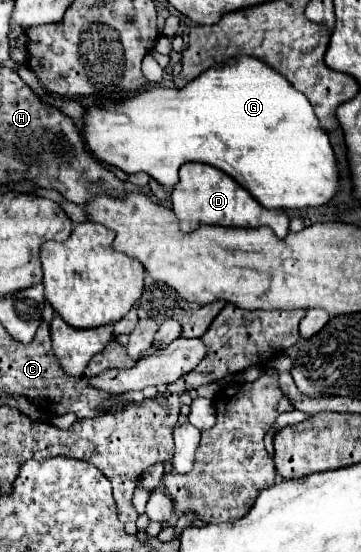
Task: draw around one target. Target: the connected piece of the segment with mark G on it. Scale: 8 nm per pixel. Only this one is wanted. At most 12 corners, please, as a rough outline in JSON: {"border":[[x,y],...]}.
{"border":[[246,55],[84,115],[164,187],[182,163],[266,209],[340,189],[306,95]]}

